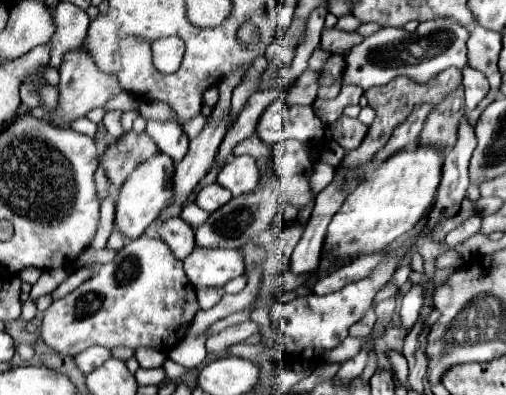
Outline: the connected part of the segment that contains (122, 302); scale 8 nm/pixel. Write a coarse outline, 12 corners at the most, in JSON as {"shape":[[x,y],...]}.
{"shape":[[161,239],[43,313],[57,353],[175,347],[199,311]]}

